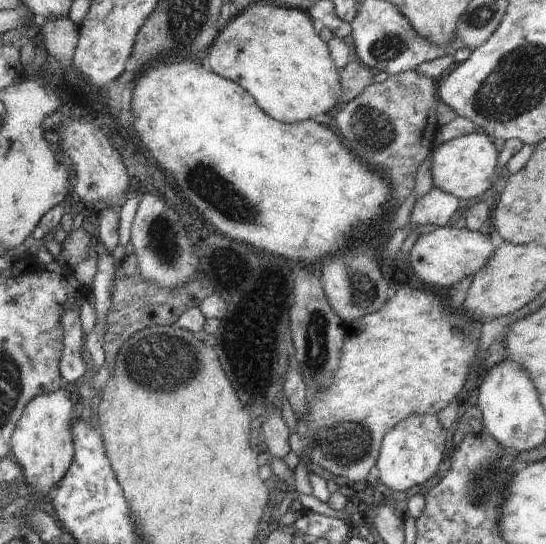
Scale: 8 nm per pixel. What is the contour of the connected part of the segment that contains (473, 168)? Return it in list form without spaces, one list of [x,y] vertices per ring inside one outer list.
[[[476,131],[468,135],[448,140],[432,150],[431,174],[433,185],[454,195],[459,200],[466,202],[474,197],[481,197],[483,193],[492,187],[492,179],[497,177],[496,160],[498,150],[494,146],[493,138],[487,136],[484,131]]]

